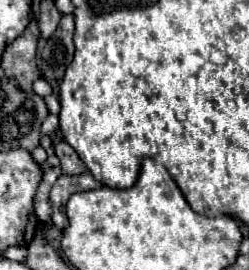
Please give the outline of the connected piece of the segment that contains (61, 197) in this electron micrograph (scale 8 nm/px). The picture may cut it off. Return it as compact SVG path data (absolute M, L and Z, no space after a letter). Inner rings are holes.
M81 173L81 175L61 175L53 189L51 189L51 207L53 207L53 225L57 229L67 227L67 215L65 215L65 203L67 199L77 193L77 191L87 191L87 189L99 189L103 183L97 181L91 173Z

